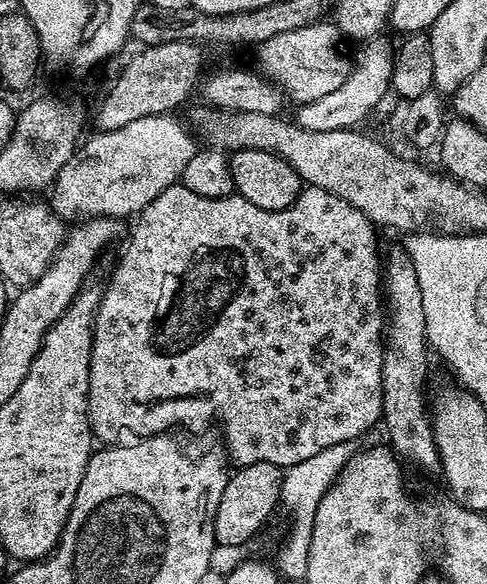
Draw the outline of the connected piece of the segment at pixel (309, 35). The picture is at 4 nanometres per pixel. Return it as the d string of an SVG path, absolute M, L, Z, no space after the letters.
M321 22L302 26L302 30L289 30L286 34L274 34L255 49L255 67L279 91L283 92L293 105L309 104L325 94L334 94L342 82L346 82L350 71L350 60L340 49L342 37L335 23Z

